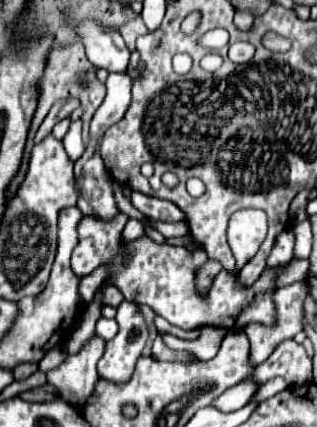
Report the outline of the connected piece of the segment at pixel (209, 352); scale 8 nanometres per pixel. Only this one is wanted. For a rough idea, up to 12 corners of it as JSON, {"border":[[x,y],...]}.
{"border":[[216,326],[202,328],[202,336],[184,342],[180,350],[194,352],[200,360],[210,360],[220,348],[222,334]]}

